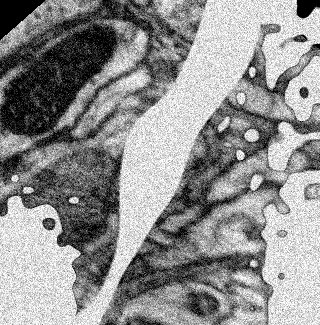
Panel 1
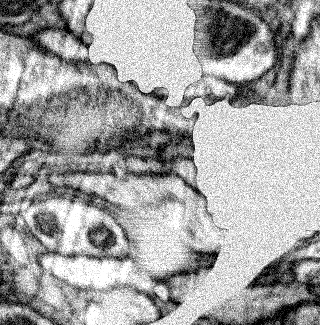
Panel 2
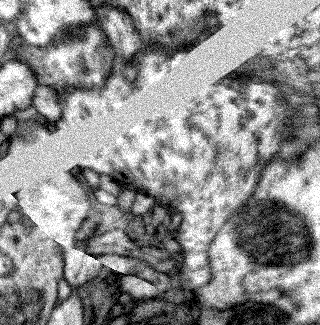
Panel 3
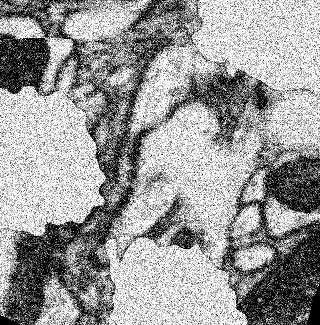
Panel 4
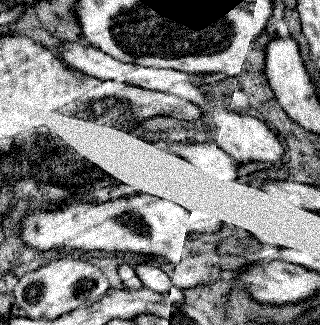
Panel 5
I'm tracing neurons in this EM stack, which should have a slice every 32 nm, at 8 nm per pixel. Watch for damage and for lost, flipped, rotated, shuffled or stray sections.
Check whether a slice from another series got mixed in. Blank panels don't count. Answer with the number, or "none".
3

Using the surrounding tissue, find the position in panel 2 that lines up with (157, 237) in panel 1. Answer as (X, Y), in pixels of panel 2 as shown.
(121, 172)

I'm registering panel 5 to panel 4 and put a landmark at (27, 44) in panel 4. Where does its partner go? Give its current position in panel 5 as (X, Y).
(222, 30)

